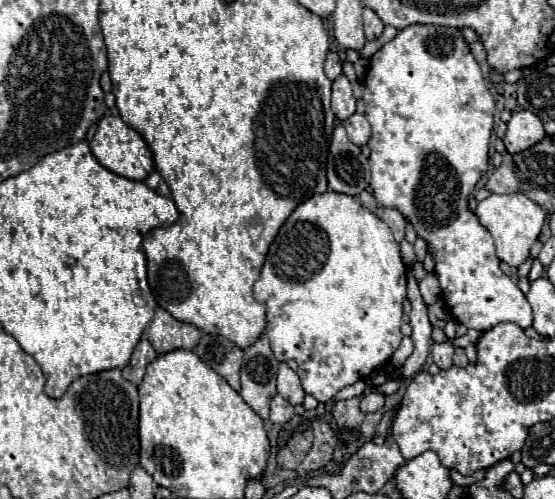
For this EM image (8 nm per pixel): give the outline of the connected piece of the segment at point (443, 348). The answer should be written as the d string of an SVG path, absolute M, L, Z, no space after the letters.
M450 340L432 346L434 364L436 364L440 370L448 370L448 368L452 366L452 354L454 354L454 346L452 346Z

